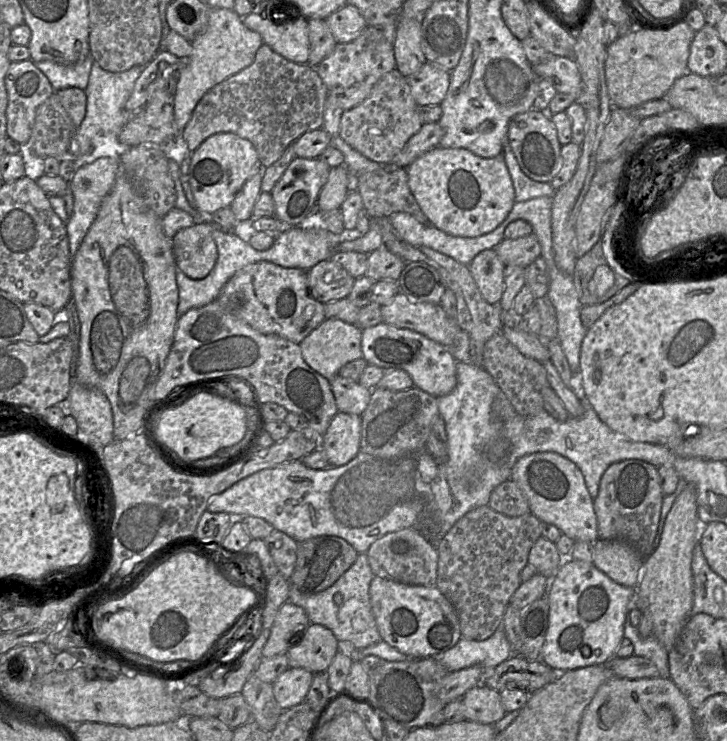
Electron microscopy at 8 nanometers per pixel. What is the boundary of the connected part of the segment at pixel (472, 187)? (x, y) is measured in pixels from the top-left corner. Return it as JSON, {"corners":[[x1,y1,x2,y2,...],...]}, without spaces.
{"corners":[[434,147,407,168,408,185,429,223,460,237,477,237,495,230,515,204,513,182,502,156,482,158,463,148]]}

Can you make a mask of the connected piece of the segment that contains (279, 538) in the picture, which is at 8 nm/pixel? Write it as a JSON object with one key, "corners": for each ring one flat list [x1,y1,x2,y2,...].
{"corners":[[276,529,264,540,279,572,290,578,296,565,298,542]]}

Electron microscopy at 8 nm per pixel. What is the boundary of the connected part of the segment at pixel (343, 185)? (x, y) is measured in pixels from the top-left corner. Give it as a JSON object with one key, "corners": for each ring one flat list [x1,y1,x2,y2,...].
{"corners":[[345,165,331,168,318,198,320,213,340,209,349,192,348,176,349,171]]}

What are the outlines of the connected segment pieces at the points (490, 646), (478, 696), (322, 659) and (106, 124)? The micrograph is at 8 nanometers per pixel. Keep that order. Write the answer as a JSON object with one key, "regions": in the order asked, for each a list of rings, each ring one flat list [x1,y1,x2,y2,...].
{"regions":[[[499,626,486,640,476,641,462,637,454,647,432,657,449,672,473,665,481,665,486,672,489,672,512,655,504,627]],[[475,686,461,698,466,720,482,724,494,724,507,713,500,692,487,686]],[[310,623,302,640,287,651,288,667,324,673,337,652,338,640,333,632,321,624]],[[93,63,88,85,84,90,87,97,86,115,71,141,70,154,84,155,91,151,92,140,96,135,115,134,118,138,124,126,137,112,128,111,125,106,135,82,145,67,146,65,137,65,124,72,113,73,102,69,97,63]]]}

